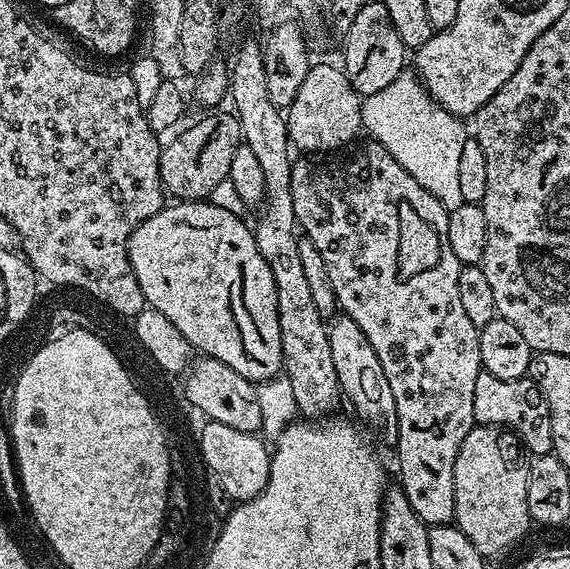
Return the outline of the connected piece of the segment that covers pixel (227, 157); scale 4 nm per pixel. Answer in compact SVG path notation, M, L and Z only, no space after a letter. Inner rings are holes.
M231 111L216 112L179 132L161 147L160 180L169 197L180 202L200 202L210 196L218 182L228 179L230 162L234 162L234 154L242 147L240 119Z

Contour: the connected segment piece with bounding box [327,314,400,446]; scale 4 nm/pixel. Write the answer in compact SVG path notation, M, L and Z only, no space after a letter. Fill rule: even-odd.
M336 314L327 321L327 325L330 355L334 358L334 370L338 374L343 399L349 400L356 407L357 414L361 416L359 419L365 425L368 423L388 446L394 446L400 440L394 393L382 370L382 362L378 362L378 354L374 354L374 346L366 342L366 334L362 334L362 329L358 327L358 322L354 322L354 318Z

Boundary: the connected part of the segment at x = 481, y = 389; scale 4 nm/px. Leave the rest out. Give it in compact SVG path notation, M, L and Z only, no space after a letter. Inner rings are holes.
M481 371L474 382L474 414L476 424L495 424L509 428L520 437L525 449L536 456L547 456L553 451L554 430L550 426L550 406L540 387L531 378L507 380Z

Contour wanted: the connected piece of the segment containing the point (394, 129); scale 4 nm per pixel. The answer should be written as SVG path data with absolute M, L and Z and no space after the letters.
M405 70L386 90L370 94L360 101L360 122L375 143L386 146L394 154L394 162L418 181L418 186L430 190L438 202L449 210L464 203L458 183L459 156L462 146L470 139L464 133L465 121L450 114L420 82L419 76Z

